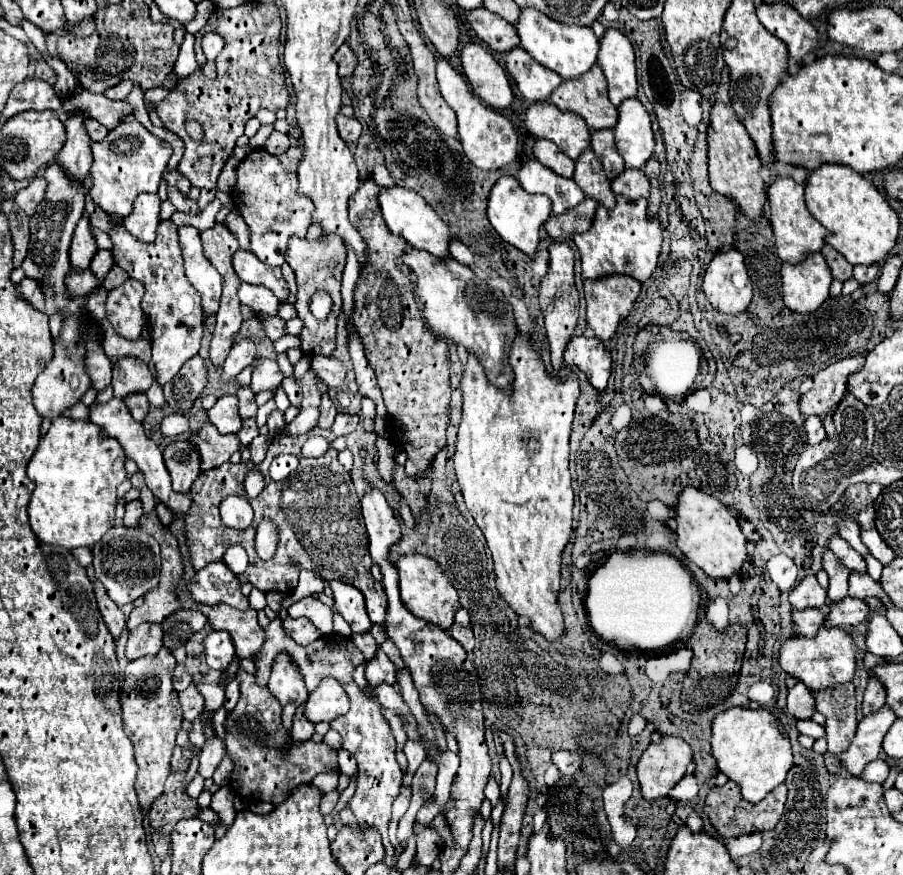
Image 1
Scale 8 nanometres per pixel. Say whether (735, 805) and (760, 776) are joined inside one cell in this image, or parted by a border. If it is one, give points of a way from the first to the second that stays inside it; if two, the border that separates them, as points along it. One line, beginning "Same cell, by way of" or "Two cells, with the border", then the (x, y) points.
Two cells, with the border (730, 780), (740, 786), (742, 797), (750, 803), (759, 803), (764, 797), (769, 796), (778, 785), (785, 783)

